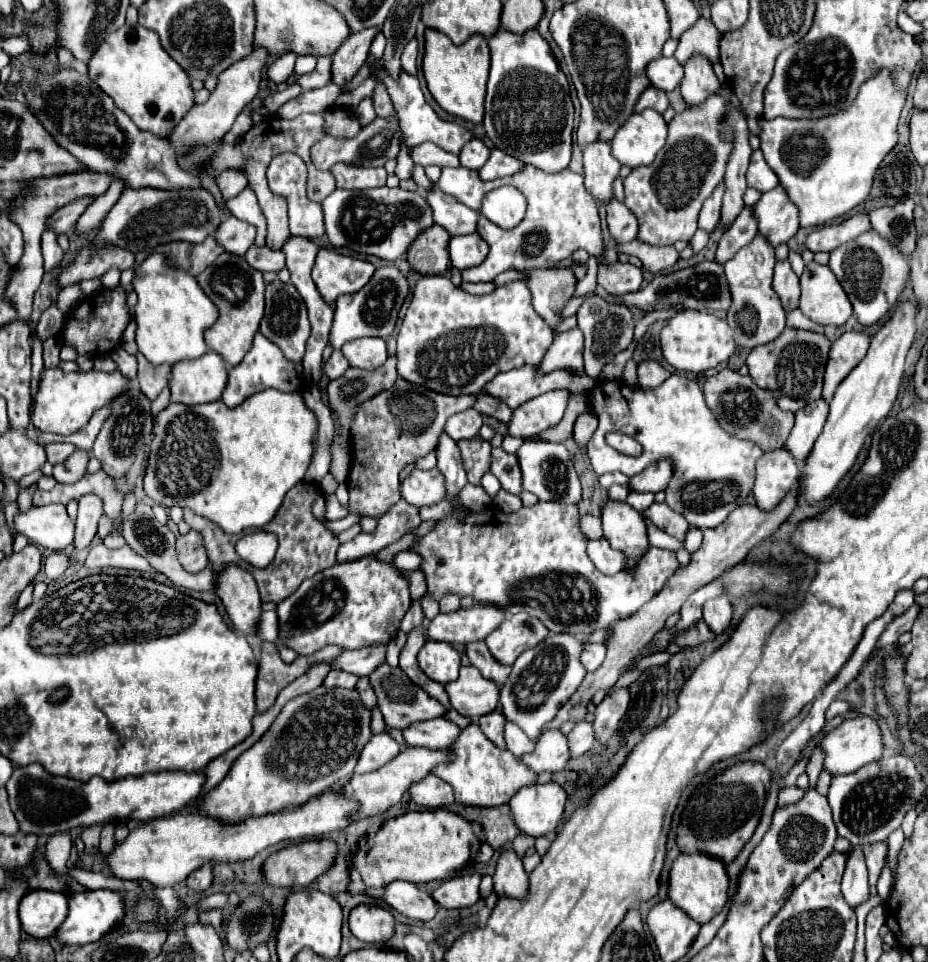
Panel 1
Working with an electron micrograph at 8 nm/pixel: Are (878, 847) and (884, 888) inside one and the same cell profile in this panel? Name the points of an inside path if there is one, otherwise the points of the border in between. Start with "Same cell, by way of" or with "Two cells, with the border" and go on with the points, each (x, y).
Two cells, with the border (876, 886), (878, 879), (880, 878), (880, 873), (882, 872), (885, 863), (885, 856), (888, 854)

